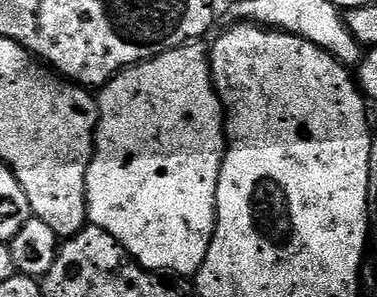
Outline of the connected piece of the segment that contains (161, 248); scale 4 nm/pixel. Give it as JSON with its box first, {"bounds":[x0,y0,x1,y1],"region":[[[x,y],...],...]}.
{"bounds":[87,42,227,278],"region":[[[201,42],[184,44],[175,50],[167,50],[142,64],[133,64],[118,72],[108,84],[100,89],[97,102],[97,134],[93,137],[93,157],[87,170],[87,214],[88,223],[102,228],[125,247],[131,259],[149,272],[172,274],[177,278],[192,277],[201,268],[203,258],[211,246],[211,238],[217,225],[217,187],[223,166],[227,137],[225,135],[225,113],[217,89],[213,86],[213,71],[209,68],[209,54]]]}

